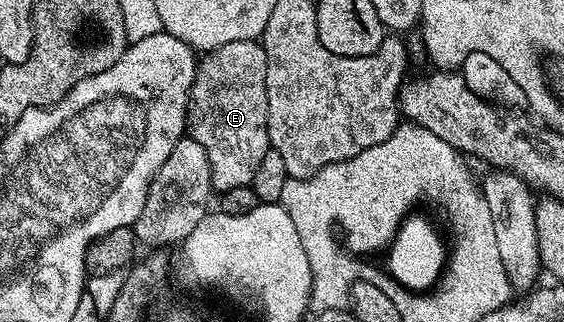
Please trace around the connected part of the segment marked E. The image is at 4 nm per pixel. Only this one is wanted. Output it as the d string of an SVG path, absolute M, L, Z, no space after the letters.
M235 40L208 51L198 61L197 71L189 89L187 134L207 152L212 189L220 192L252 183L263 156L270 150L267 132L267 52L260 41Z

